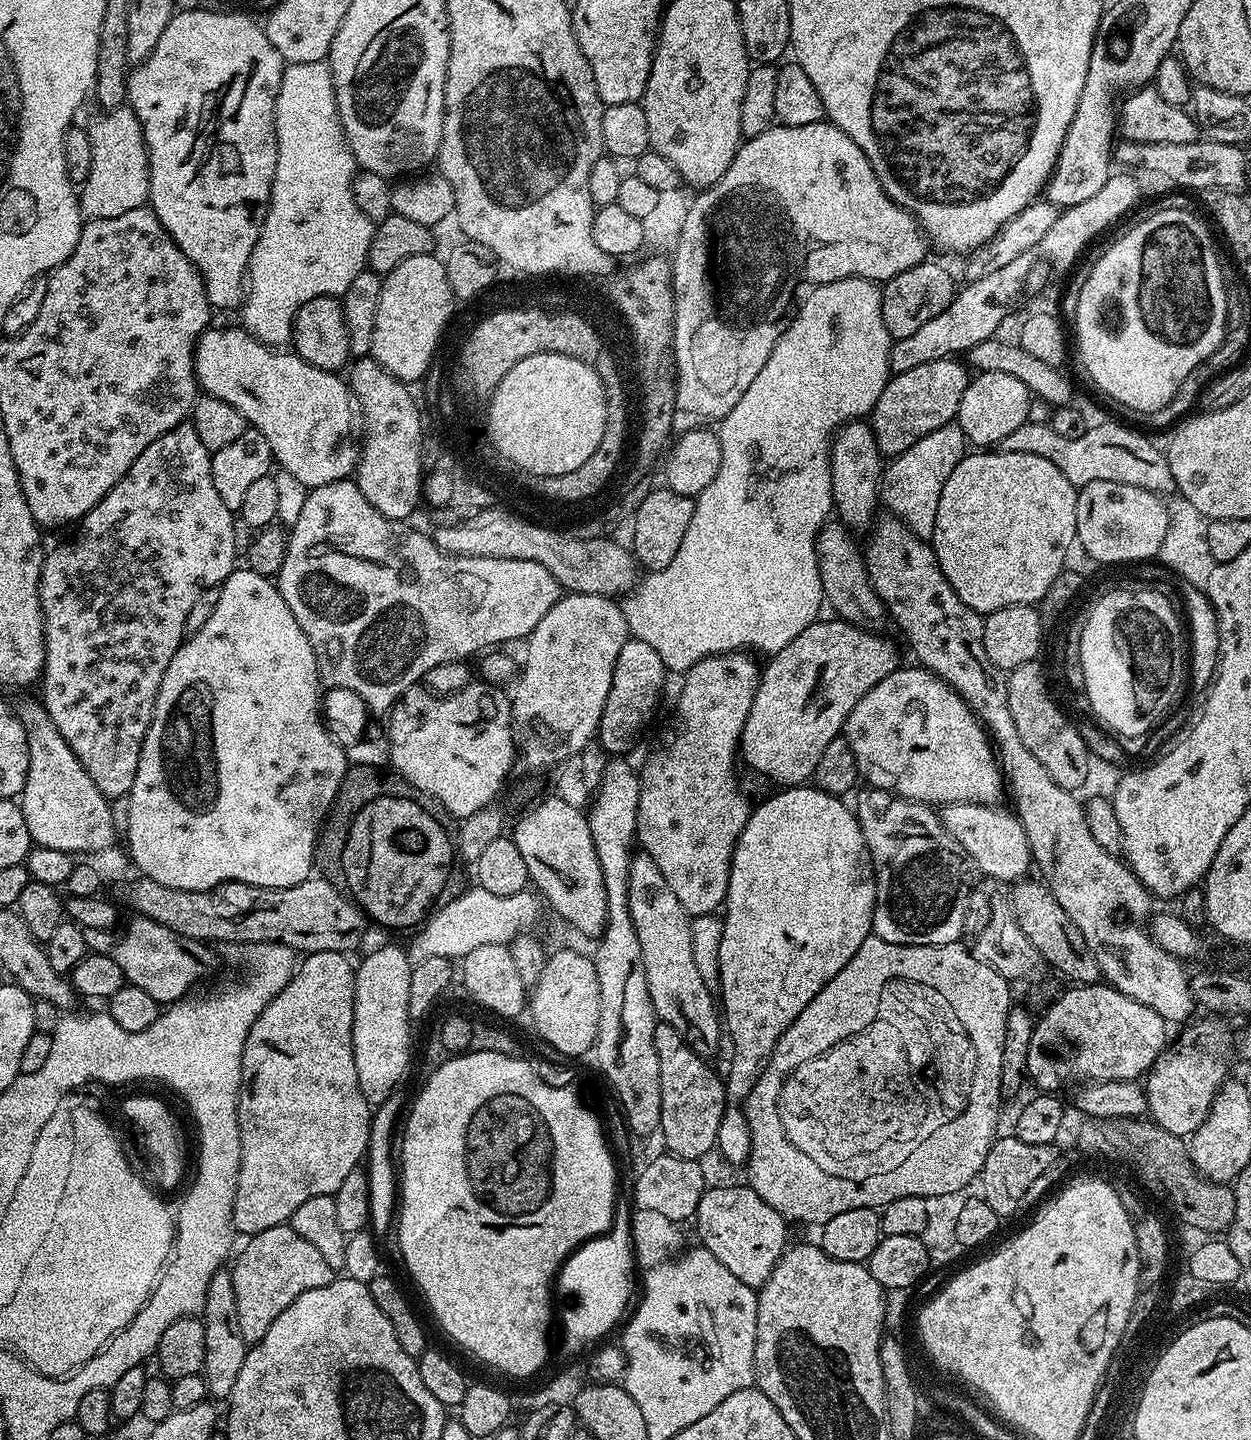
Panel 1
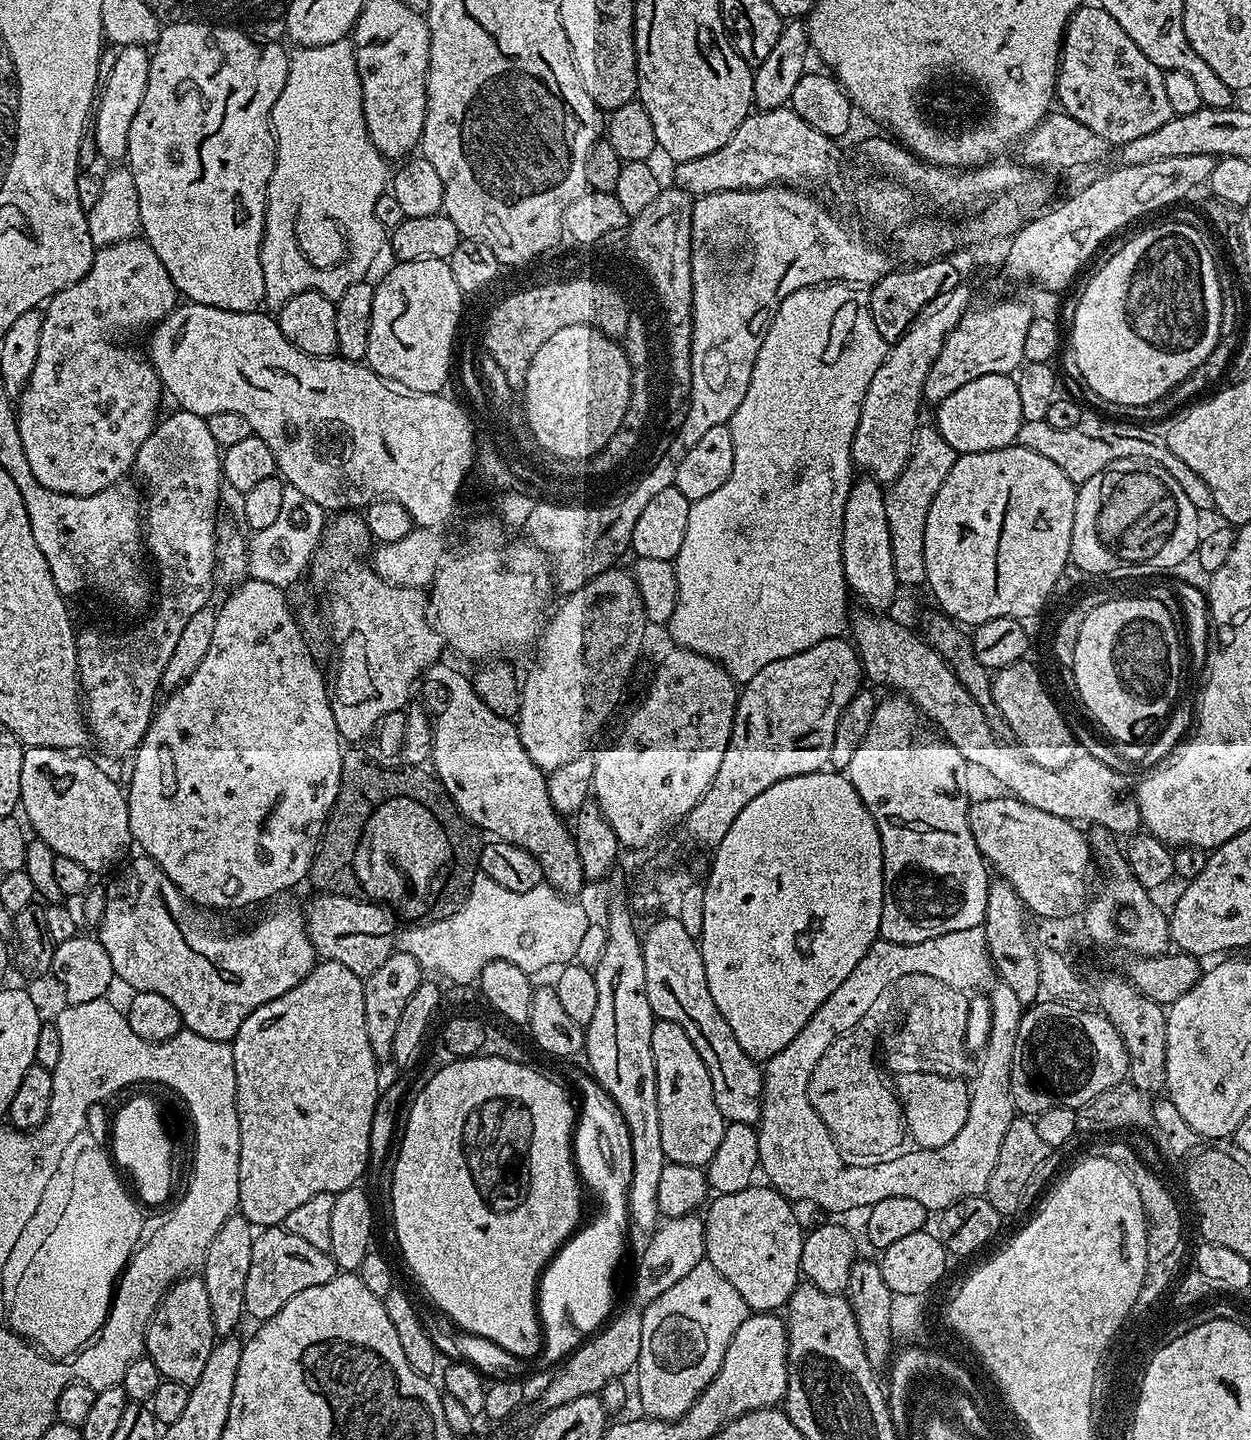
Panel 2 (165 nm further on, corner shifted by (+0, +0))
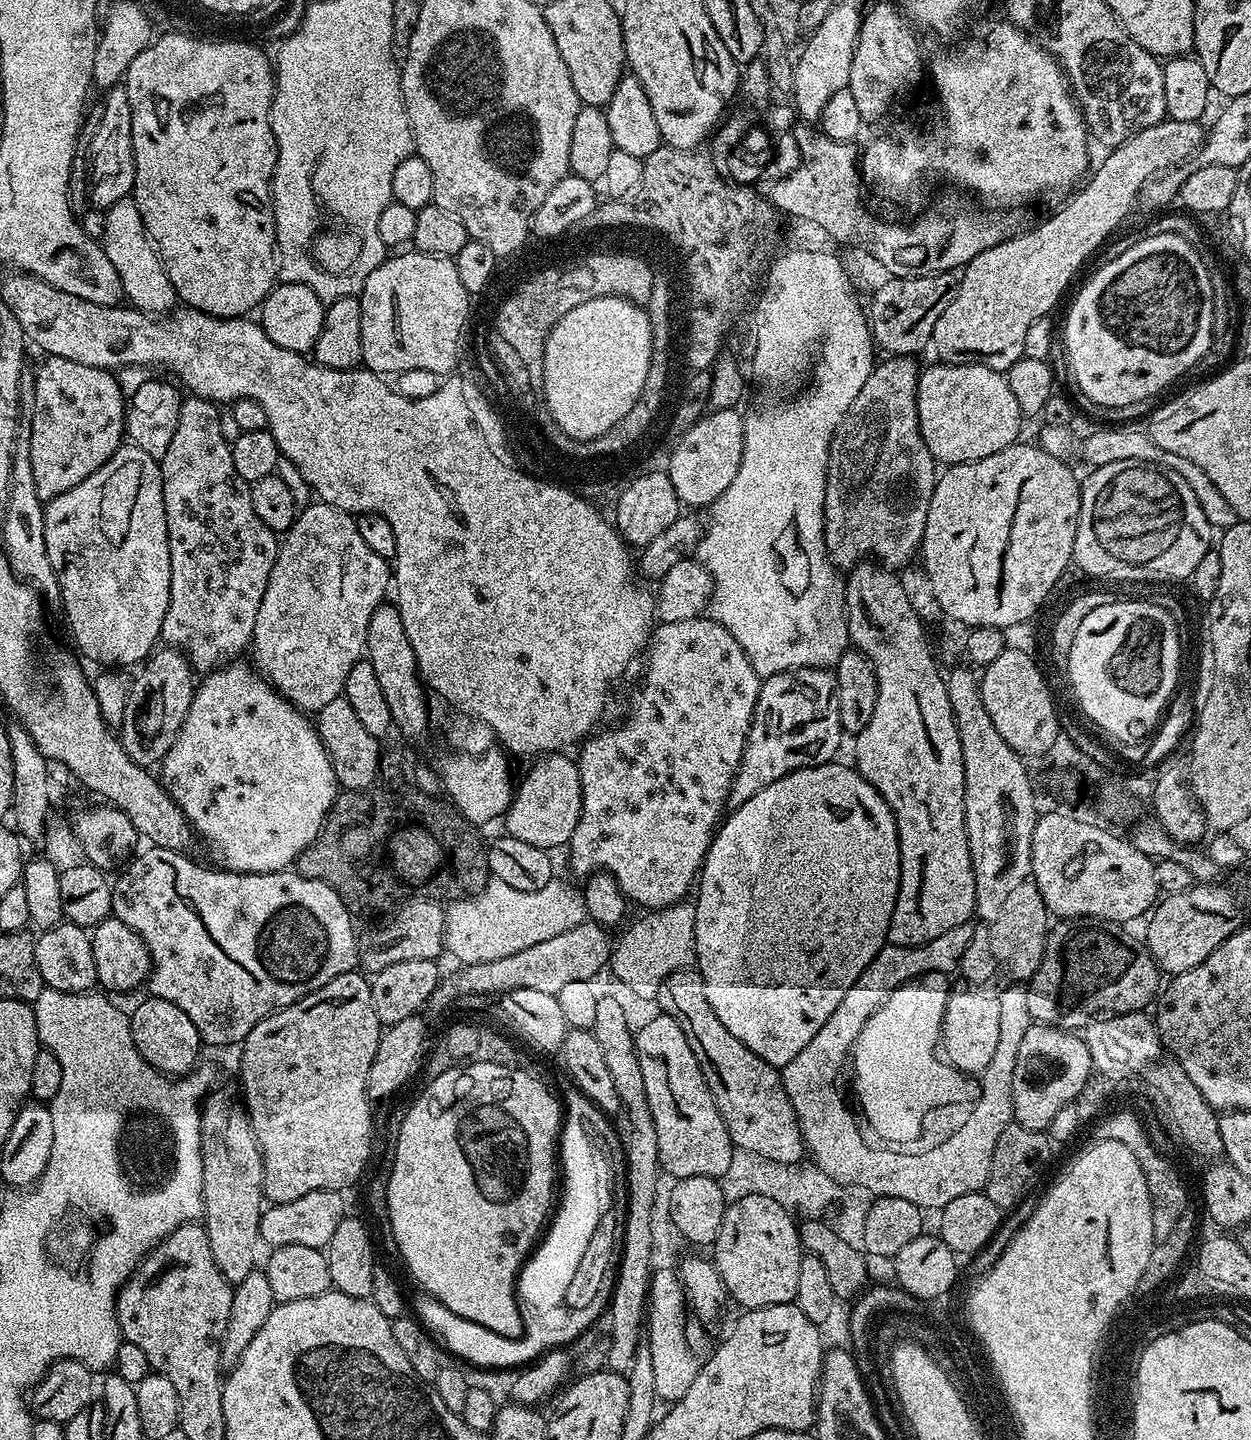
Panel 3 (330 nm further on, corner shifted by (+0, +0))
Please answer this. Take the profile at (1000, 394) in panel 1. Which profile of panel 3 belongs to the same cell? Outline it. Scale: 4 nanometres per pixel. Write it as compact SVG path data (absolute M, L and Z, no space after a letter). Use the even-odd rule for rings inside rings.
M936 362L933 365L933 368L925 367L920 373L916 401L920 433L936 461L944 466L951 466L990 458L990 454L998 454L998 450L1006 450L1021 439L1022 413L1018 410L1018 401L1010 391L1010 382L1005 373L996 372L990 366L981 364Z

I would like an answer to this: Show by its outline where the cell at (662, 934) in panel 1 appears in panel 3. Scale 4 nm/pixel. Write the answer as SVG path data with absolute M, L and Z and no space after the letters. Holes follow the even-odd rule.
M685 970L671 973L661 982L655 999L659 1011L674 1018L698 1058L698 1066L712 1092L714 1102L724 1119L726 1130L733 1145L742 1150L754 1150L765 1158L777 1162L800 1164L805 1159L806 1149L796 1121L794 1106L786 1094L783 1075L777 1065L767 1064L754 1050L742 1046L714 1014L714 1006L706 998L706 986L699 971Z

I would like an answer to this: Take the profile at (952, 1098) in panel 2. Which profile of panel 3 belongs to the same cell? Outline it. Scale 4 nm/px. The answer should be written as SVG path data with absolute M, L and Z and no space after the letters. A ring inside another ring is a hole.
M927 972L919 977L920 986L911 982L891 989L887 993L890 1002L886 1006L878 1006L870 1018L866 1018L866 1026L862 1026L862 1034L852 1047L850 1057L850 1083L854 1099L862 1113L863 1119L868 1119L871 1135L879 1136L885 1144L901 1141L913 1143L918 1138L920 1116L932 1108L932 1104L953 1103L955 1100L964 1100L976 1096L980 1089L979 1079L960 1072L954 1065L948 1063L938 1055L941 1047L941 1032L943 1030L943 1015L950 995L948 988L949 977L943 972Z

